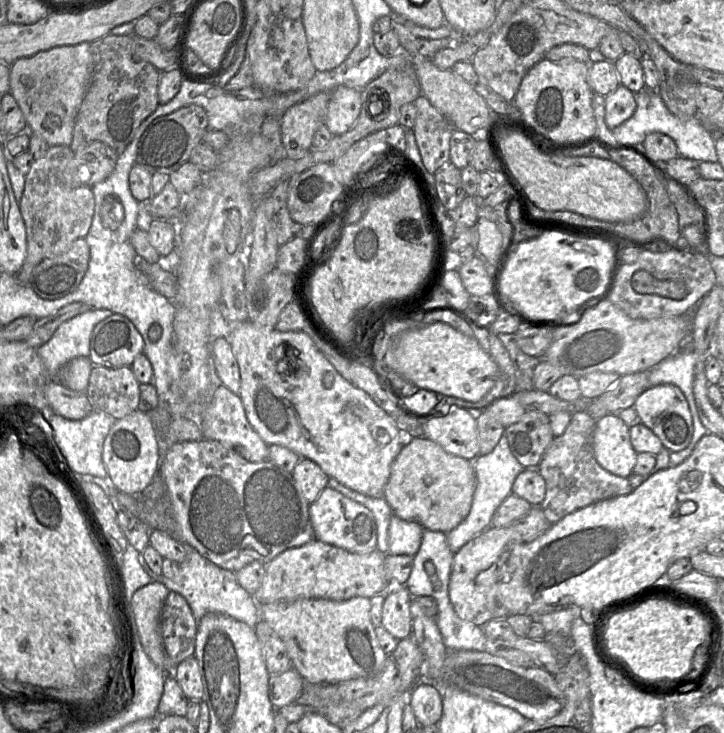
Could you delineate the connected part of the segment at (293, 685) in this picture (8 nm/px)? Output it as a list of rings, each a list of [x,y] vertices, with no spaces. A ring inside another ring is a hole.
[[[294,668],[282,674],[269,675],[269,679],[269,699],[276,710],[296,701],[303,693],[305,681]]]

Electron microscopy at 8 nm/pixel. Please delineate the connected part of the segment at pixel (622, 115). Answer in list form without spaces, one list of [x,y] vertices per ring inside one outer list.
[[[621,84],[604,96],[604,100],[604,120],[610,129],[617,127],[630,118],[636,109],[634,93]]]

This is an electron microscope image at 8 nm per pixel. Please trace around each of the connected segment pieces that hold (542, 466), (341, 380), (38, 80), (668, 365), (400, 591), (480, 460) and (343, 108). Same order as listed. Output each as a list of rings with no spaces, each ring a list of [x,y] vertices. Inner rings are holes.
[[[585,410],[573,412],[563,434],[554,437],[540,460],[537,470],[545,480],[546,494],[539,506],[551,524],[597,501],[627,495],[633,491],[627,478],[611,474],[596,461],[593,453],[595,423],[596,420]]]
[[[246,320],[232,324],[229,342],[240,367],[239,396],[249,423],[262,440],[268,446],[280,445],[297,453],[302,459],[314,461],[329,477],[354,491],[370,497],[383,497],[391,465],[405,445],[405,435],[394,419],[370,395],[346,380],[305,331],[281,332]],[[287,347],[296,349],[292,372],[284,368],[282,363]]]
[[[89,42],[58,46],[10,65],[10,90],[27,121],[27,131],[39,134],[48,146],[69,146],[75,119],[93,76]]]
[[[691,343],[690,346],[687,347],[687,349],[677,350],[672,355],[663,359],[657,365],[653,366],[649,370],[645,370],[647,371],[648,387],[653,387],[660,384],[673,384],[682,391],[687,400],[693,420],[693,435],[689,445],[681,451],[670,452],[669,467],[676,467],[685,459],[687,459],[691,455],[698,441],[708,433],[706,427],[704,427],[701,423],[693,394],[694,369],[698,359],[699,355],[695,353],[695,351],[693,351],[693,346]]]
[[[406,586],[392,587],[384,599],[381,625],[397,640],[412,636],[411,594]]]
[[[504,434],[495,448],[488,454],[477,456],[473,465],[476,488],[470,511],[457,527],[446,533],[448,545],[453,553],[456,553],[469,540],[491,526],[495,511],[504,499],[512,493],[514,480],[525,469],[512,454]]]
[[[338,86],[331,92],[325,125],[333,136],[344,134],[357,121],[362,106],[361,91]]]

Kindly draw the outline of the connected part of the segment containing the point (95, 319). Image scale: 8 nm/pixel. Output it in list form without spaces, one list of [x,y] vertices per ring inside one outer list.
[[[90,309],[62,323],[49,341],[36,348],[38,355],[47,369],[48,379],[58,380],[60,370],[70,360],[76,357],[89,357],[90,338],[95,326],[112,314],[113,312],[108,309]]]

